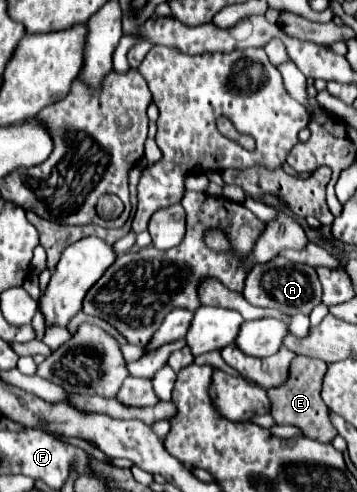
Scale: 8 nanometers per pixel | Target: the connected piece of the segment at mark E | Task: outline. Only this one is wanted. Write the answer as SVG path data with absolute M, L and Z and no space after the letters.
M297 355L291 361L291 379L287 381L287 385L279 389L269 389L269 397L273 401L271 415L277 421L277 425L295 425L303 431L303 435L307 435L309 439L317 439L321 443L333 441L333 437L337 435L337 429L333 427L329 409L327 405L323 405L323 399L321 399L321 381L325 371L327 371L327 363L313 357Z

